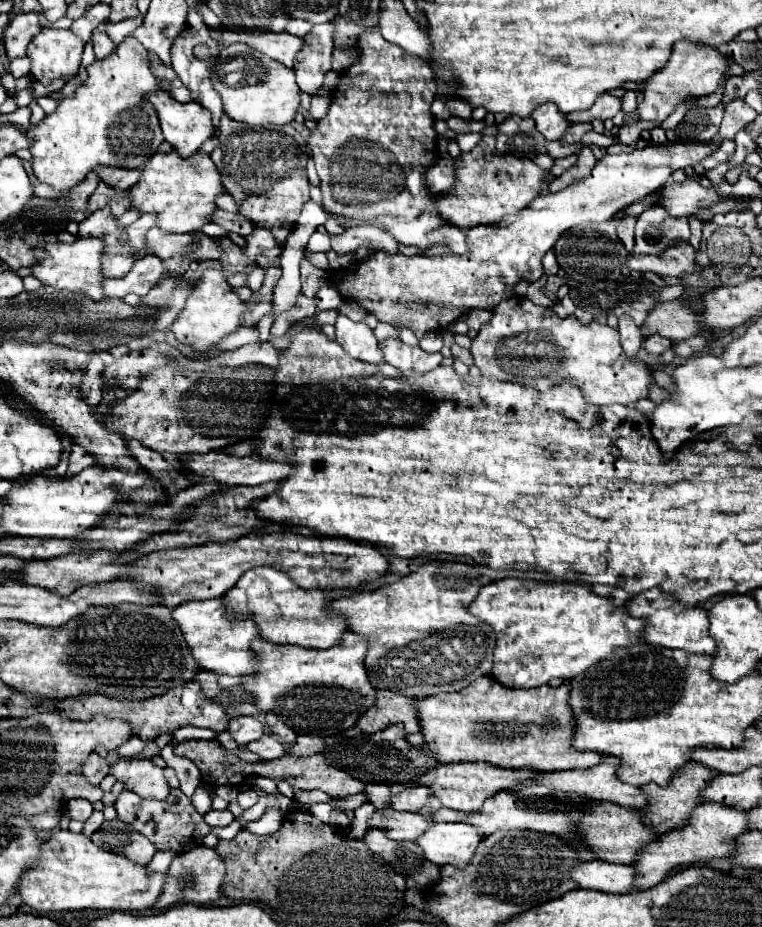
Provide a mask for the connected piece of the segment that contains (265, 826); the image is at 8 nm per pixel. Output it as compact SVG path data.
M274 807L274 809L268 809L257 821L247 823L244 830L257 835L268 835L268 833L274 833L282 825L282 819L284 819L282 811Z

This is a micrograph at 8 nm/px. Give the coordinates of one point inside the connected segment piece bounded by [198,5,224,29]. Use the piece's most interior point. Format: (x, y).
(208, 15)

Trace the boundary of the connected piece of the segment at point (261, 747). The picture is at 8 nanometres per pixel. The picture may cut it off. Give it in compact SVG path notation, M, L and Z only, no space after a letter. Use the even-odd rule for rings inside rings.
M264 735L262 739L256 739L254 743L246 745L252 753L260 755L262 759L278 759L286 755L286 747L274 737L274 735Z

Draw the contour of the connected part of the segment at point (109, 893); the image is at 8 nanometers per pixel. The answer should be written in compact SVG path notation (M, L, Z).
M56 831L42 853L42 859L38 859L38 867L32 867L22 881L22 889L18 891L32 909L36 911L80 911L80 909L112 909L112 911L140 911L154 907L158 901L162 889L166 883L164 873L150 873L146 865L138 865L130 861L126 855L110 853L100 847L96 847L90 837L76 835L70 831Z

